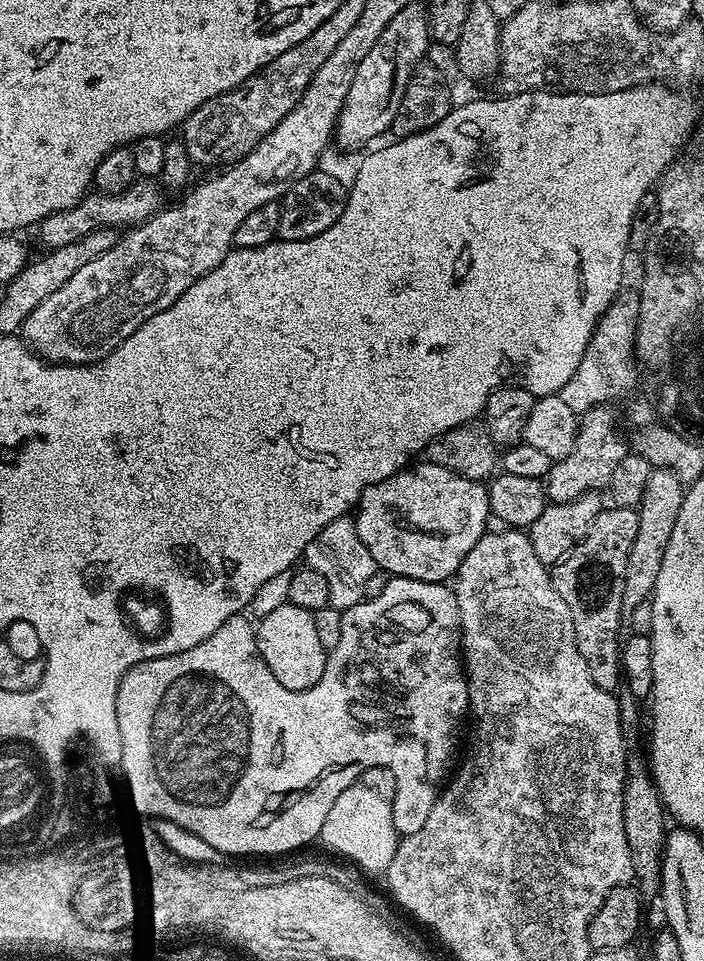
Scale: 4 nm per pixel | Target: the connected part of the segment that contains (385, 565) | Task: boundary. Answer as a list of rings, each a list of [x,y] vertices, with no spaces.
[[[427,462],[413,463],[409,467],[401,468],[400,471],[390,474],[390,478],[382,478],[382,482],[374,482],[374,486],[370,486],[360,495],[360,503],[354,508],[357,534],[362,544],[373,555],[377,569],[387,572],[392,578],[405,576],[411,580],[421,580],[423,584],[443,584],[455,577],[458,566],[462,566],[462,558],[466,558],[466,554],[470,554],[470,550],[474,550],[474,542],[478,542],[478,538],[484,536],[488,527],[489,515],[488,490],[481,481],[462,478],[462,474],[454,474],[442,466],[434,466]]]

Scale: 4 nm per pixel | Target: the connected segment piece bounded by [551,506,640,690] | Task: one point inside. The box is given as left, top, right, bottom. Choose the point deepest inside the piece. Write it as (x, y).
(589, 580)

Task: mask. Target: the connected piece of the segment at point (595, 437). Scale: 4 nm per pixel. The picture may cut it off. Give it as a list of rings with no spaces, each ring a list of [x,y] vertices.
[[[608,406],[593,407],[579,417],[576,445],[570,454],[566,454],[566,458],[553,463],[546,477],[546,491],[551,503],[574,502],[574,498],[582,494],[603,489],[610,474],[614,474],[614,466],[622,462],[626,454],[626,440],[620,437],[616,429],[616,416],[610,409]]]

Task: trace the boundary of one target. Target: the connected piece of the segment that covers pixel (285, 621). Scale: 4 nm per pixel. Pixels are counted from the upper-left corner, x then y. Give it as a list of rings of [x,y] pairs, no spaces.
[[[283,604],[278,610],[266,614],[255,625],[256,641],[258,642],[258,654],[262,662],[282,682],[286,690],[301,692],[310,690],[322,678],[326,670],[328,653],[324,651],[322,641],[318,639],[318,630],[314,626],[314,612],[306,610],[302,606]]]

